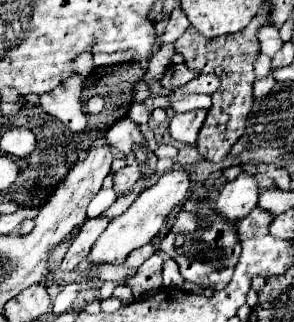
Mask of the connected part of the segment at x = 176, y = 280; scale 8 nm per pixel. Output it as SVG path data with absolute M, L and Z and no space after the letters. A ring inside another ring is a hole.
M164 259L164 285L166 289L180 289L184 285L178 265L172 259Z

